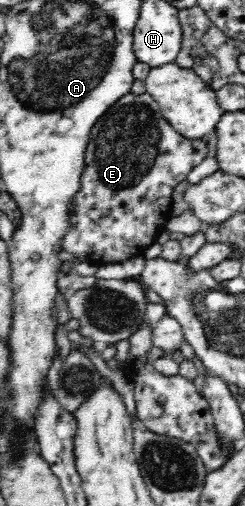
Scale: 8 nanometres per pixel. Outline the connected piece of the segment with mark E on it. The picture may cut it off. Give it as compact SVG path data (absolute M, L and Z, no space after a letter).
M130 92L116 100L90 130L80 186L69 208L68 228L61 238L64 255L98 265L144 257L146 248L154 244L171 217L174 187L186 180L187 174L205 160L207 153L206 138L189 139L176 132L150 94Z

